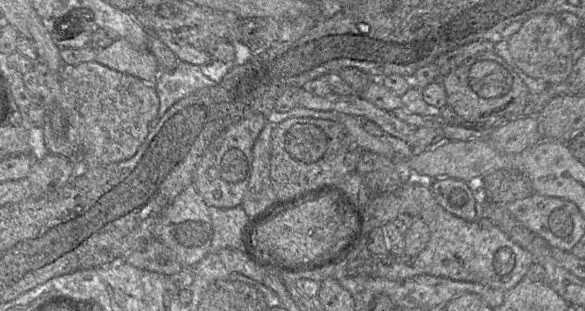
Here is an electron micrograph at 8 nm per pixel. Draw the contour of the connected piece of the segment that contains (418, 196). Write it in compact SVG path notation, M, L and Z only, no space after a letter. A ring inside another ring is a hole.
M416 177L394 192L371 195L364 209L365 226L362 235L368 235L373 228L392 222L400 214L419 217L427 224L430 238L425 248L415 256L375 256L365 249L346 265L347 276L367 275L404 281L426 274L480 283L505 292L515 287L535 262L530 252L511 240L488 218L478 217L469 222L446 211L436 201L429 184Z

